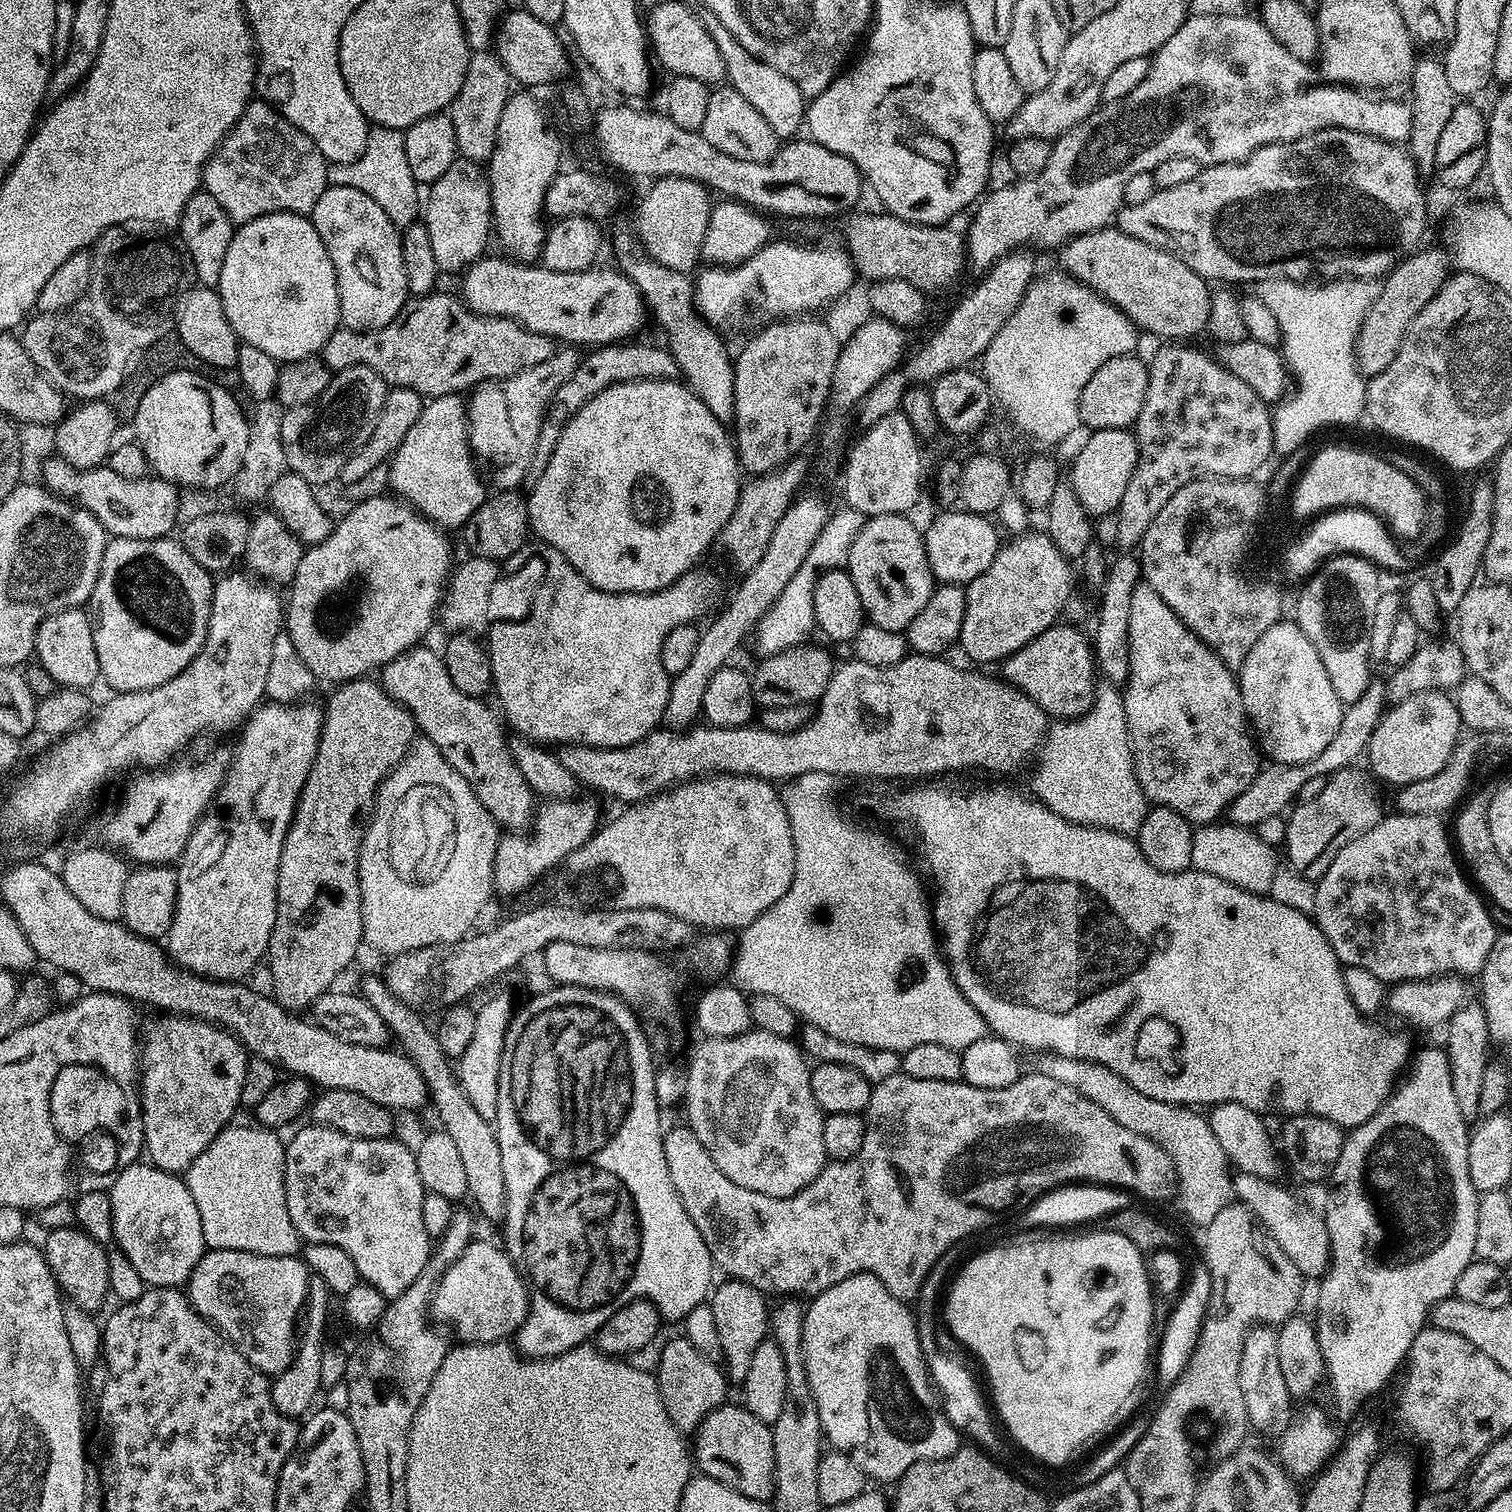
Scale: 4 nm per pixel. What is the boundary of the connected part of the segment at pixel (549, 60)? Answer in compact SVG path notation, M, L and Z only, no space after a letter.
M505 11L494 37L494 51L517 85L552 84L567 74L568 52L556 31L553 25L538 22L538 18L529 12Z

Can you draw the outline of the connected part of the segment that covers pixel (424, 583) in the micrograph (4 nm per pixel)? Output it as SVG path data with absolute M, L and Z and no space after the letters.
M385 494L369 500L361 500L353 508L356 509L349 516L342 517L340 524L338 520L324 541L311 545L305 551L302 562L298 562L298 570L290 585L292 593L286 596L286 631L290 642L294 642L302 662L306 662L306 666L310 666L313 677L320 679L321 676L324 680L336 680L335 682L367 677L383 668L394 658L398 658L406 650L417 647L423 641L420 639L431 630L432 623L437 623L440 605L444 599L444 589L448 586L449 575L454 568L452 544L444 537L447 536L445 529L433 524L427 516L417 512L411 504L404 503L395 495Z

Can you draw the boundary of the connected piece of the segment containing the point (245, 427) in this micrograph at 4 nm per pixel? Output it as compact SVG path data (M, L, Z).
M198 372L166 374L158 382L147 385L142 394L142 402L138 402L136 417L130 424L131 427L136 427L134 440L146 454L149 469L157 477L177 486L187 486L189 489L223 489L223 484L225 487L238 474L238 466L242 466L249 437L249 417L245 409L240 409L236 399L227 388L218 386Z

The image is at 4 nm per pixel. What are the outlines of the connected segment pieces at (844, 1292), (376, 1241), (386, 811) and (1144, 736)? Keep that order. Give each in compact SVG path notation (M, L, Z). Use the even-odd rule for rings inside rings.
M859 1272L850 1278L842 1278L830 1290L822 1290L822 1294L811 1297L807 1301L804 1309L804 1325L802 1326L802 1354L806 1362L806 1374L810 1378L810 1390L814 1394L814 1402L818 1406L818 1418L820 1419L820 1431L823 1439L828 1440L833 1449L842 1454L846 1454L863 1470L865 1477L872 1480L889 1480L895 1482L899 1480L907 1468L914 1466L914 1462L923 1460L941 1460L950 1454L954 1454L962 1446L961 1433L944 1415L937 1397L934 1395L933 1385L930 1383L929 1365L926 1363L926 1353L924 1354L919 1330L916 1328L916 1317L913 1309L905 1301L894 1298L878 1278L874 1278L869 1272Z
M308 1122L305 1128L300 1128L293 1134L292 1141L289 1139L284 1149L284 1193L286 1194L286 1206L290 1210L290 1218L301 1237L314 1244L329 1244L346 1250L346 1253L350 1254L350 1258L354 1260L359 1279L363 1283L377 1288L386 1298L402 1294L402 1290L406 1290L406 1286L410 1286L414 1282L414 1278L418 1278L418 1274L422 1274L428 1257L434 1251L433 1241L426 1234L426 1226L422 1226L422 1202L426 1193L422 1186L422 1178L418 1178L416 1153L411 1147L407 1148L406 1145L399 1144L396 1138L363 1140L354 1138L350 1134L342 1134L333 1128L327 1128L324 1124Z
M426 738L417 739L412 747L408 749L407 754L404 756L403 760L400 761L398 767L392 769L392 773L390 773L390 775L388 775L380 784L380 789L376 792L376 804L372 808L371 817L364 829L364 837L360 840L358 874L360 875L362 926L364 927L363 943L367 945L367 947L369 944L370 947L377 948L380 952L395 954L397 952L418 950L422 946L434 946L435 944L445 944L446 942L458 942L459 940L463 940L465 936L473 931L472 923L479 918L480 911L487 906L488 899L493 899L494 889L492 887L492 879L494 878L494 858L496 857L496 847L498 846L501 835L502 832L496 823L496 819L486 810L486 806L482 806L482 802L478 802L478 798L474 794L474 790L470 790L466 778L462 778L462 774L458 774L458 770L454 770L454 766L450 766L450 762L446 762L446 758L438 750L438 746L434 746ZM416 782L422 782L424 786L422 786L422 788L416 786L416 790L412 788L410 792L406 792L408 784L416 784ZM418 790L420 790L420 800L418 800L420 806L418 806L418 808L414 806L414 810L412 810L414 818L412 818L412 820L424 820L424 822L426 822L426 826L422 826L422 830L426 830L426 832L422 832L422 836L424 836L424 848L422 848L420 854L416 854L416 856L412 856L412 854L408 854L408 852L400 852L400 856L402 856L402 860L400 860L402 868L398 870L398 866L396 866L396 868L394 868L394 874L390 874L390 870L392 870L390 864L392 864L392 860L394 860L392 856L396 854L396 844L388 842L388 836L390 836L390 824L392 824L392 820L390 820L392 816L390 816L390 814L392 814L392 810L394 810L396 800L398 800L404 792L406 792L406 794L418 794Z
M1143 582L1136 584L1134 592L1130 594L1130 674L1122 691L1126 710L1126 730L1132 747L1132 765L1146 799L1153 805L1169 808L1182 814L1182 818L1186 818L1193 826L1217 823L1227 813L1234 798L1238 798L1238 794L1242 794L1242 790L1246 790L1246 786L1250 786L1250 782L1254 782L1256 773L1262 767L1262 756L1258 751L1257 741L1250 735L1248 715L1244 713L1240 681L1237 673L1224 664L1222 658L1218 658L1218 654L1214 654L1212 648L1203 644L1196 637L1178 618L1178 614L1174 614L1174 610L1170 610L1170 606L1166 606L1166 602L1162 602L1158 590L1154 590L1154 586Z

